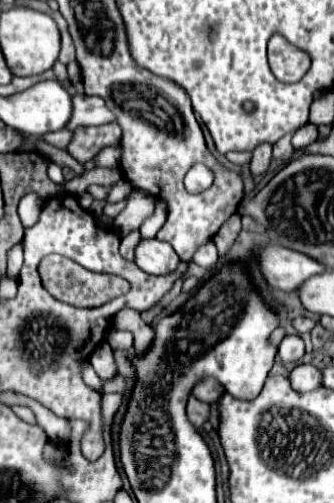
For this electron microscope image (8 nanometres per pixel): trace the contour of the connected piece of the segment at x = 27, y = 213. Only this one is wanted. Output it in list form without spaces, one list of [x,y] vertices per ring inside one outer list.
[[[27,193],[27,195],[21,199],[21,203],[19,203],[19,217],[21,217],[23,227],[29,227],[29,225],[33,225],[33,223],[37,221],[39,211],[41,211],[39,199],[41,199],[41,197],[39,197],[37,193]]]

